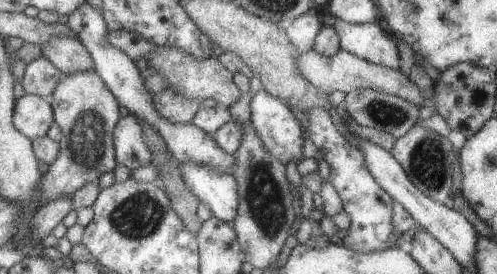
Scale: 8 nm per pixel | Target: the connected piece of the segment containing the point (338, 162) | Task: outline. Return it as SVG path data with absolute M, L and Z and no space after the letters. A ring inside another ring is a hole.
M316 108L309 114L310 140L323 150L323 158L330 170L330 183L336 190L345 214L350 218L347 236L339 244L360 253L382 251L389 246L404 245L408 236L402 236L391 226L391 206L394 200L367 170L362 152L341 136L329 118L329 109Z

